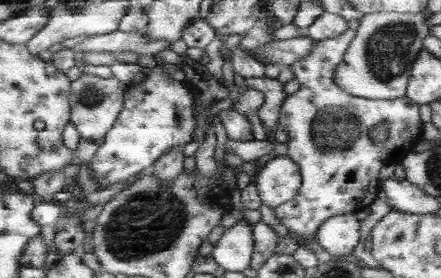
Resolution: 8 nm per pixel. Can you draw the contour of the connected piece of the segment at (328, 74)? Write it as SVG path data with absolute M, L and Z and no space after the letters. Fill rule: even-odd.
M349 29L337 38L317 41L309 56L305 56L305 58L290 65L294 78L298 80L300 87L285 99L280 124L288 136L286 144L288 155L300 165L302 187L293 200L278 206L274 212L281 225L297 236L303 236L303 238L317 240L317 231L332 216L355 213L371 206L383 189L383 183L379 181L381 168L387 164L401 161L421 140L423 122L421 114L419 114L420 104L407 96L393 100L359 98L345 92L336 83L334 70L340 62L343 62L345 53L355 35L356 31ZM381 123L390 124L389 139L385 143L375 143L371 139L370 132L374 126Z

